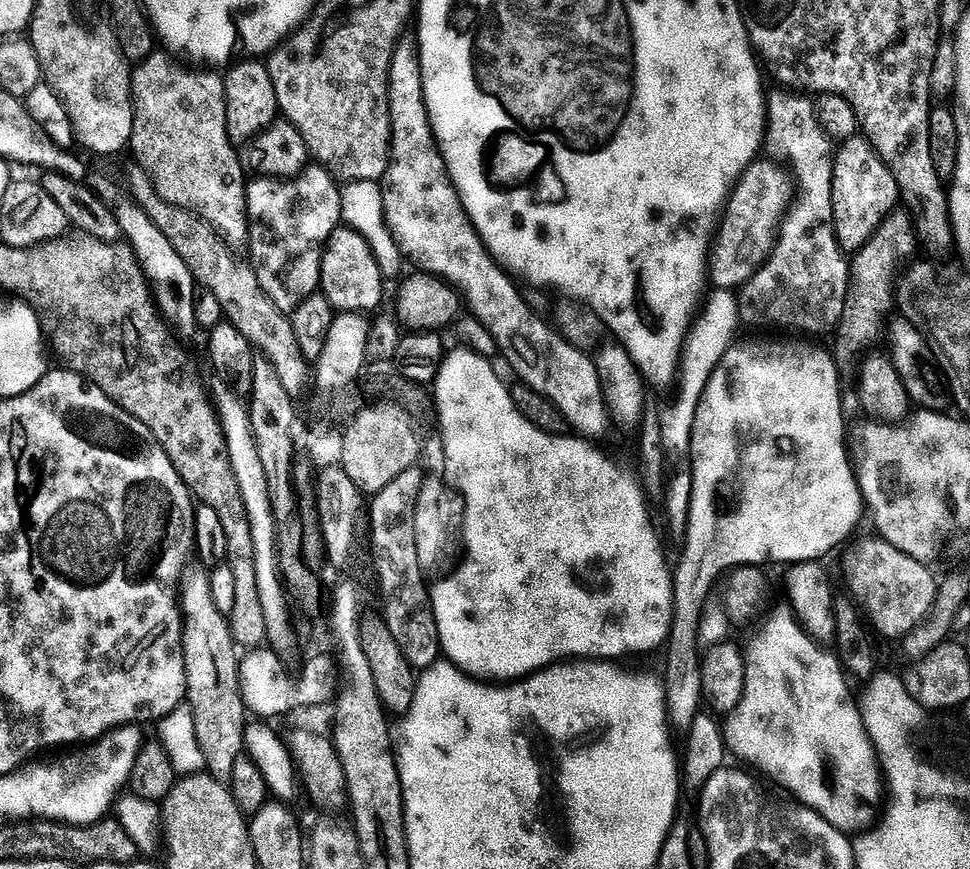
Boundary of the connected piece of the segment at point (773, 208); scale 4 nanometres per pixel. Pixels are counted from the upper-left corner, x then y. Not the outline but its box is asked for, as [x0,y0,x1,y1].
[707,158,791,289]

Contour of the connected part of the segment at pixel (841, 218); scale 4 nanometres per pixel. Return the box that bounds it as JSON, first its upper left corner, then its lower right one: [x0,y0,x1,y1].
[832,134,900,254]

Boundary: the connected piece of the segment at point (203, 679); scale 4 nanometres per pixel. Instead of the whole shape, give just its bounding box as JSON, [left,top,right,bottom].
[178,562,246,781]

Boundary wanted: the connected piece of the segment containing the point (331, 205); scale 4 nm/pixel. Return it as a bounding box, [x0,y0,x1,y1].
[248,166,343,314]

